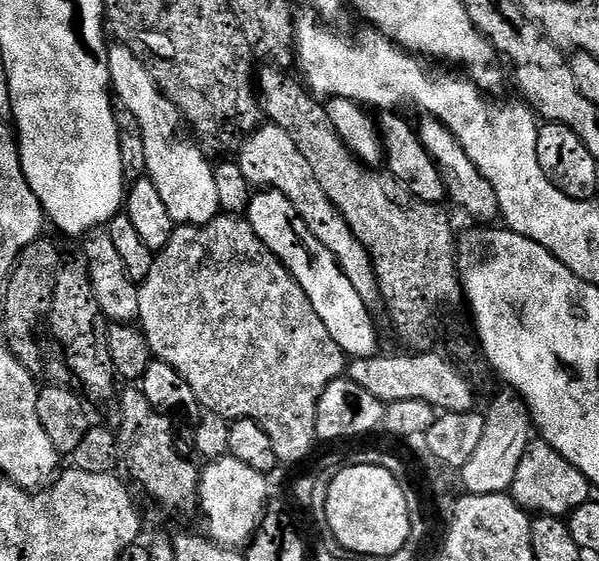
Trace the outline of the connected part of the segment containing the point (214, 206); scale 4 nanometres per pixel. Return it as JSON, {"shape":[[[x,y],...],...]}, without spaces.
{"shape":[[[115,45],[107,52],[107,64],[111,74],[111,87],[114,94],[125,105],[129,105],[129,113],[137,117],[137,125],[141,125],[141,133],[145,137],[146,178],[157,185],[157,193],[161,193],[161,201],[165,201],[165,209],[169,209],[169,217],[173,217],[176,225],[199,227],[202,223],[213,221],[220,214],[217,201],[217,185],[213,182],[215,169],[212,160],[203,156],[203,151],[195,143],[187,140],[183,127],[179,124],[179,111],[170,103],[168,96],[153,81],[153,77],[145,69],[145,65],[127,47]]]}

